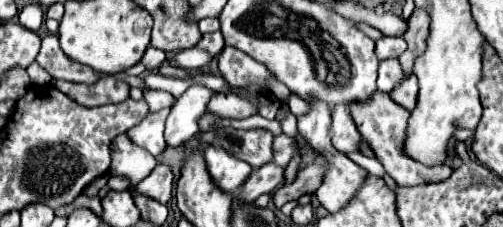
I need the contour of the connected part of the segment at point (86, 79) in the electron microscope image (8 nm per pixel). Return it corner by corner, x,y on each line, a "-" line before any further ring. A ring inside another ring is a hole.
46,35
42,39
42,47
40,47
40,53
38,53
36,61
54,79
64,79
64,81
72,81
72,83
86,83
86,85
92,85
100,79
100,75
96,75
90,67
72,63
64,55
64,51
60,49
60,43
58,43
56,35

